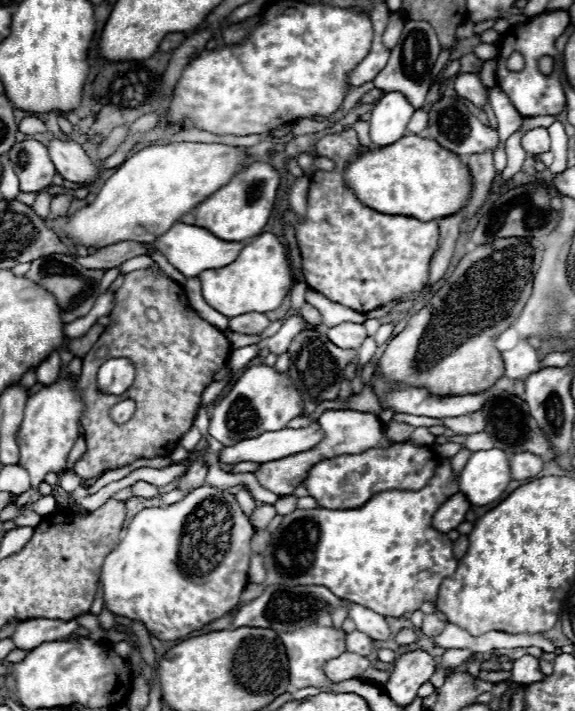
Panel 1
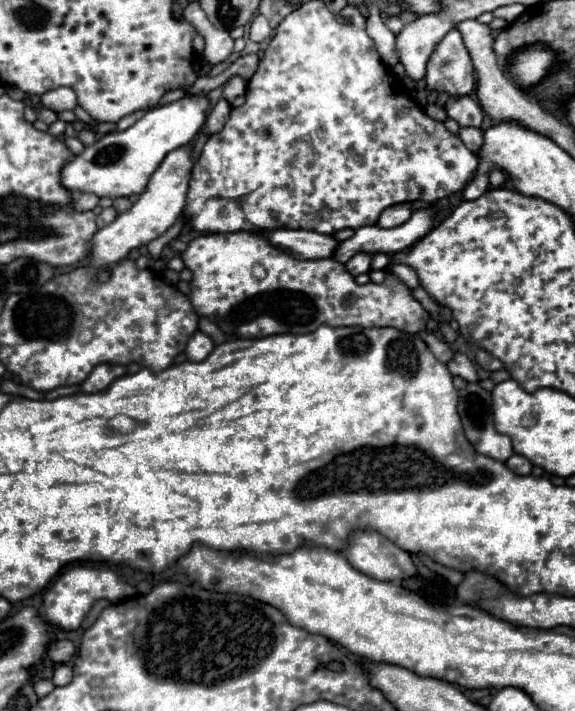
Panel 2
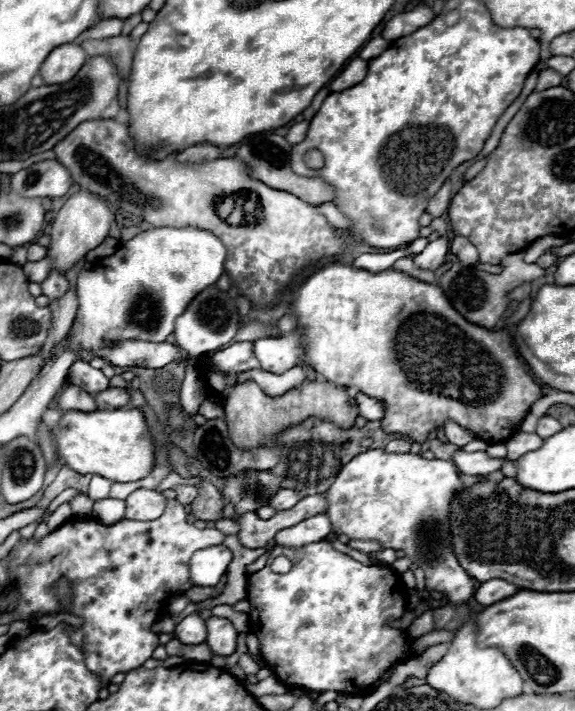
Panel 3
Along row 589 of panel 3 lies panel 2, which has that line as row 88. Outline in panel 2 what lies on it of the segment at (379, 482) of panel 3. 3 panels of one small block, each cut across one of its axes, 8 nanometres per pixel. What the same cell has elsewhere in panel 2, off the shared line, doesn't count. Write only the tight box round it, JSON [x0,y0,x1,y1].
[426,30,474,98]

